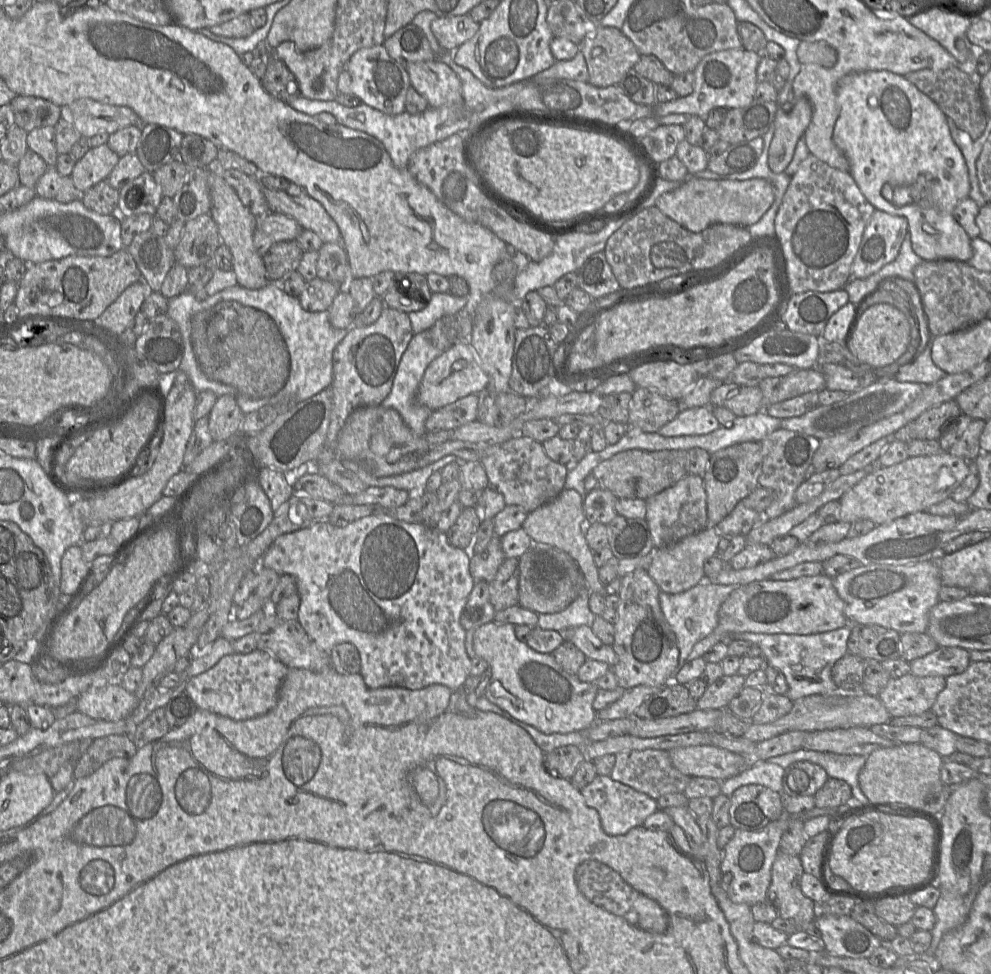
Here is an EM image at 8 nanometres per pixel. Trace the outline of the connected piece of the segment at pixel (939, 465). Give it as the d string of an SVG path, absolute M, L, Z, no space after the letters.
M947 452L916 456L888 467L873 467L840 499L840 521L849 524L869 519L882 525L915 512L924 512L934 504L950 498L969 473L969 462Z

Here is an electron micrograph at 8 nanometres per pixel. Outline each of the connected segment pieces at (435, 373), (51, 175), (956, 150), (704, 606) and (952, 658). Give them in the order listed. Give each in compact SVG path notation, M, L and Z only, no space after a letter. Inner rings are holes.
M456 341L427 366L417 391L417 400L420 404L436 410L467 395L484 393L488 381L488 376L481 368L469 342Z
M48 167L34 186L36 195L60 203L69 203L80 198L70 176L61 175L55 167Z
M885 70L851 73L844 76L838 82L836 95L838 102L838 117L833 130L833 142L835 143L836 147L847 156L850 165L849 173L856 181L864 197L877 210L881 210L891 215L904 216L907 218L908 235L911 240L912 249L923 260L959 260L963 262L969 261L974 255L974 250L971 245L971 238L953 216L953 211L958 202L960 202L964 198L969 197L970 194L971 185L969 181L968 168L960 148L956 145L951 136L947 124L947 116L942 112L939 106L930 97L922 93L915 85L910 83L905 78L905 76L901 76ZM922 175L927 177L928 187L927 192L925 192L925 199L919 200L918 203L913 203L905 206L896 206L887 201L881 194L882 187L885 184L889 184L892 187L910 186L916 182L919 176Z
M700 583L679 594L669 594L661 591L659 595L660 606L676 635L679 647L677 671L688 662L688 656L694 645L715 630L718 625L719 609L737 586L739 585Z
M938 647L935 651L915 660L910 665L911 674L919 677L949 677L963 673L971 663L969 651L960 647Z

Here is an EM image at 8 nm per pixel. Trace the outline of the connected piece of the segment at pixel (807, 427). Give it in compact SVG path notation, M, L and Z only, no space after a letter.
M895 378L882 381L875 380L875 382L869 386L849 393L845 399L839 402L830 405L818 405L801 416L781 419L781 428L814 436L819 440L849 431L857 431L885 417L902 411L919 396L927 385L928 384L913 382L899 382Z

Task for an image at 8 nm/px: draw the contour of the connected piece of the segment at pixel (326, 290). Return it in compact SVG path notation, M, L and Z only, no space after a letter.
M316 277L306 282L305 288L298 299L304 310L319 312L329 310L340 291L341 287L339 285Z

